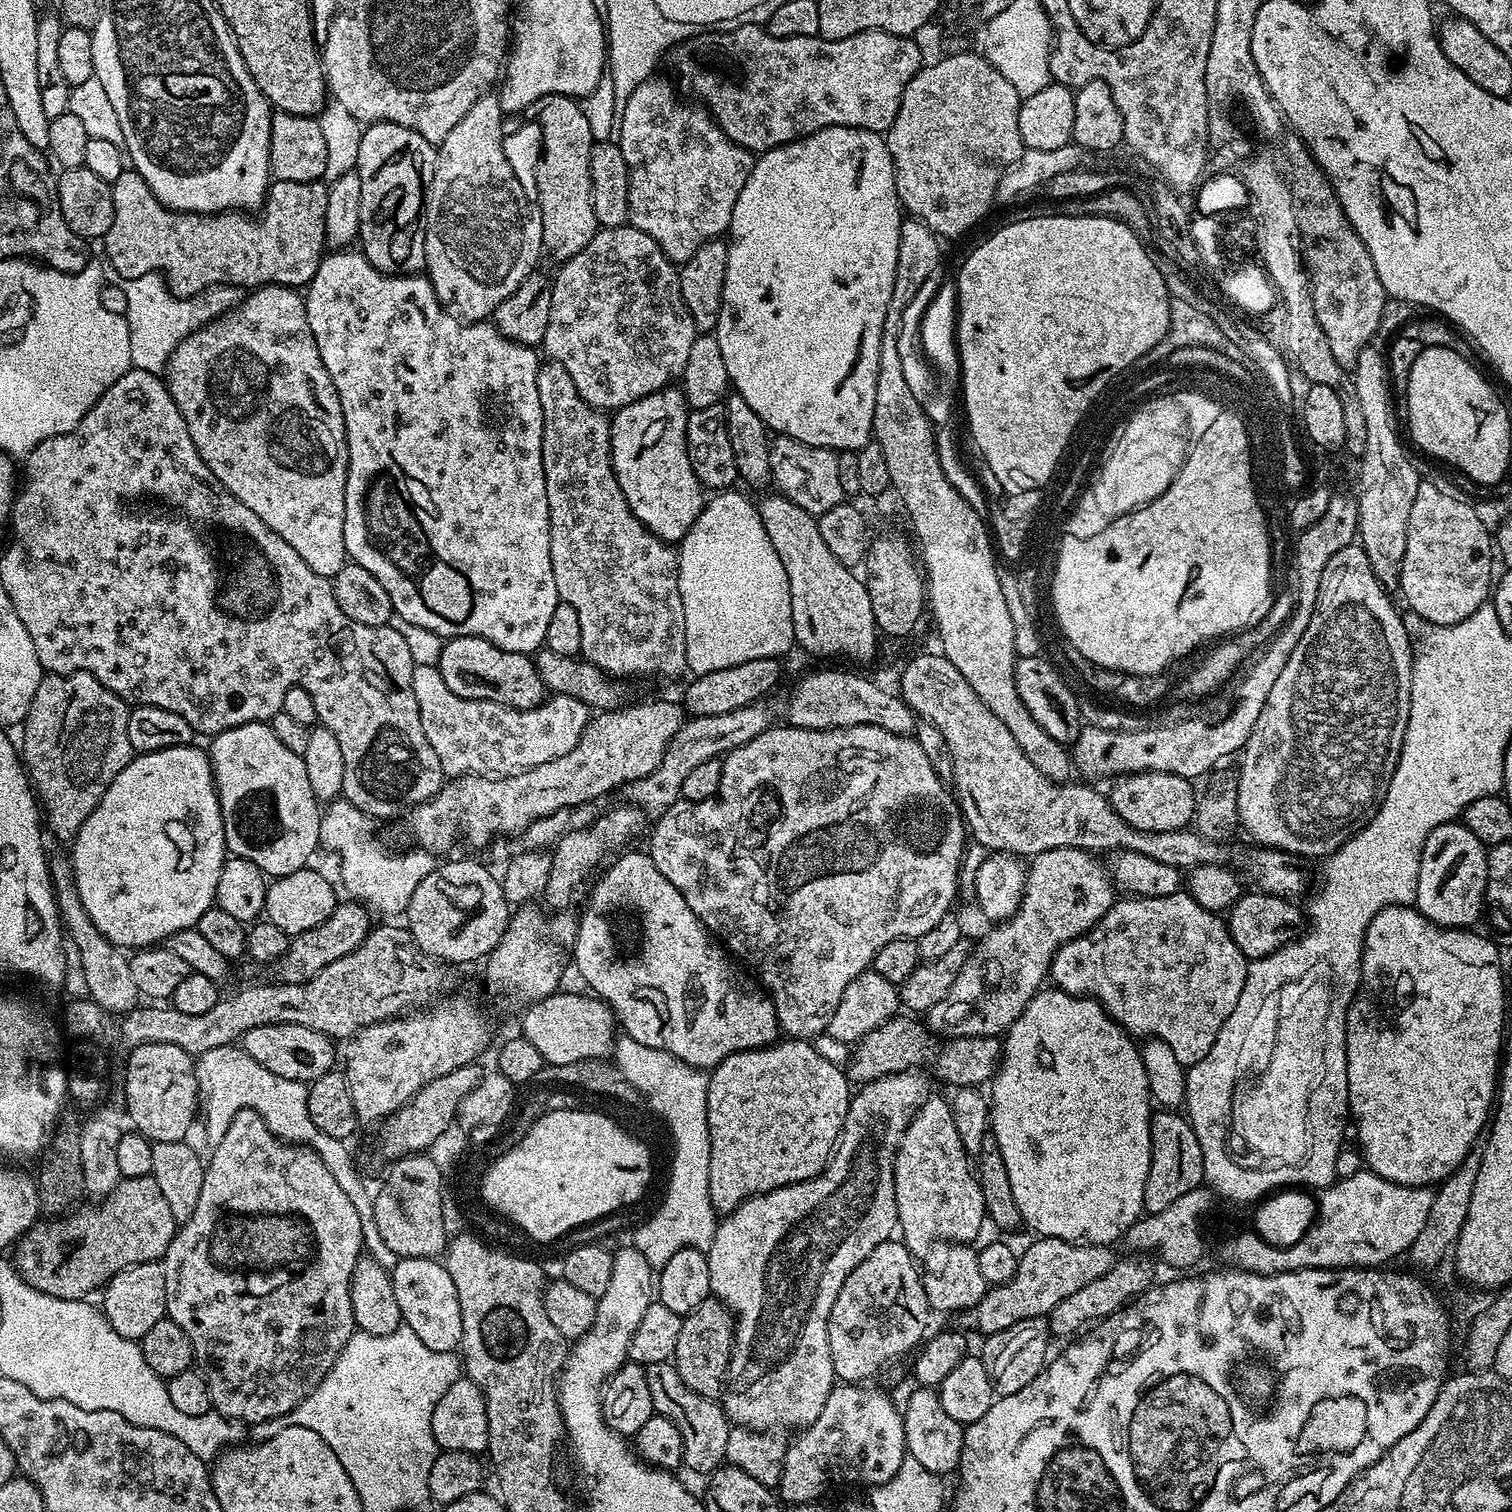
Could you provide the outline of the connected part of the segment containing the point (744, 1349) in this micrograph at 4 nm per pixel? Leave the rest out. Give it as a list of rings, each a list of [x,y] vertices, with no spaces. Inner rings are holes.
[[[920,1070],[910,1072],[899,1072],[889,1076],[879,1077],[870,1081],[859,1089],[849,1099],[846,1122],[842,1126],[839,1138],[836,1139],[836,1146],[832,1150],[832,1157],[828,1160],[828,1165],[812,1180],[803,1180],[797,1184],[787,1184],[781,1188],[775,1188],[769,1192],[762,1192],[758,1196],[752,1196],[746,1202],[742,1202],[732,1212],[727,1213],[717,1223],[714,1242],[710,1242],[710,1250],[707,1252],[708,1265],[710,1266],[710,1286],[711,1295],[721,1300],[726,1307],[732,1311],[736,1317],[736,1333],[734,1334],[734,1346],[730,1354],[730,1366],[728,1367],[728,1379],[726,1387],[722,1393],[722,1407],[724,1413],[733,1425],[741,1428],[755,1428],[757,1430],[784,1430],[780,1428],[792,1428],[799,1430],[810,1426],[818,1414],[822,1414],[822,1406],[826,1406],[826,1398],[830,1398],[832,1389],[836,1387],[838,1381],[834,1362],[830,1358],[830,1338],[828,1337],[828,1323],[830,1322],[830,1310],[834,1310],[834,1302],[838,1298],[838,1290],[850,1278],[854,1266],[866,1258],[874,1250],[874,1246],[882,1246],[882,1242],[893,1239],[898,1225],[898,1206],[896,1205],[896,1195],[894,1194],[894,1166],[896,1165],[896,1151],[900,1145],[900,1139],[904,1137],[904,1132],[908,1128],[908,1123],[917,1108],[924,1103],[929,1095],[929,1077]]]

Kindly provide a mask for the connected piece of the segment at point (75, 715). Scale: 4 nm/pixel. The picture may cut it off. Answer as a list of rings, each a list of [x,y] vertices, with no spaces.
[[[66,672],[63,674],[48,674],[38,686],[38,694],[34,694],[34,702],[28,711],[28,717],[24,719],[22,731],[24,731],[24,748],[22,744],[22,759],[24,767],[28,773],[29,781],[38,797],[39,803],[42,805],[43,811],[46,813],[46,824],[52,827],[52,832],[58,839],[64,842],[71,842],[78,834],[78,830],[82,826],[82,822],[86,822],[86,818],[90,816],[94,810],[94,806],[98,806],[98,802],[102,798],[102,794],[106,794],[106,786],[110,786],[110,782],[114,782],[114,778],[118,778],[118,774],[132,761],[133,750],[130,746],[130,738],[128,737],[128,714],[129,705],[119,696],[110,690],[106,690],[106,686],[102,686],[102,682],[98,682],[98,678],[94,678],[85,672]]]

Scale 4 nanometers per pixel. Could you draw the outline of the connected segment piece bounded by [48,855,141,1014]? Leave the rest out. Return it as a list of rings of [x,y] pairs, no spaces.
[[[67,855],[51,857],[48,872],[52,876],[52,891],[56,894],[56,907],[60,909],[60,919],[67,939],[78,946],[82,957],[83,973],[86,974],[88,987],[87,999],[94,1001],[102,1010],[113,1014],[123,1014],[137,1007],[141,999],[138,986],[134,986],[128,956],[101,934],[98,926],[90,922],[90,914],[82,906],[82,898],[78,898],[78,886],[74,882],[72,862]]]

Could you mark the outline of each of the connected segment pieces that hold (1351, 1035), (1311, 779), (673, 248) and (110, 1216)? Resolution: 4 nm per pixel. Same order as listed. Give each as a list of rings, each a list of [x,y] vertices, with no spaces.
[[[1406,904],[1383,908],[1374,916],[1366,930],[1360,963],[1360,989],[1352,999],[1346,1018],[1348,1106],[1354,1128],[1356,1124],[1356,1136],[1360,1139],[1359,1147],[1362,1149],[1367,1171],[1407,1188],[1439,1185],[1458,1170],[1472,1145],[1481,1139],[1498,1096],[1498,1073],[1502,1063],[1500,1043],[1504,1040],[1504,976],[1500,973],[1501,949],[1487,935],[1484,936],[1479,936],[1476,930],[1439,928],[1416,907]]]
[[[1353,542],[1347,544],[1342,550],[1338,550],[1338,554],[1334,554],[1334,558],[1330,558],[1330,562],[1326,562],[1326,570],[1322,570],[1322,582],[1318,586],[1318,598],[1316,599],[1316,609],[1310,618],[1310,626],[1306,626],[1306,634],[1302,634],[1302,638],[1298,638],[1298,646],[1294,646],[1294,654],[1290,654],[1290,658],[1286,658],[1286,666],[1282,670],[1282,674],[1278,674],[1278,678],[1274,681],[1274,687],[1270,689],[1270,698],[1266,698],[1266,706],[1262,706],[1262,714],[1258,714],[1258,722],[1254,722],[1254,730],[1250,734],[1250,738],[1244,743],[1240,760],[1240,781],[1234,784],[1236,790],[1236,805],[1238,806],[1238,814],[1240,815],[1240,823],[1243,831],[1248,831],[1257,845],[1266,848],[1278,848],[1281,852],[1291,854],[1296,858],[1304,858],[1300,856],[1320,856],[1319,858],[1327,857],[1333,852],[1337,852],[1350,837],[1355,836],[1357,832],[1361,832],[1367,824],[1372,821],[1376,811],[1379,810],[1380,804],[1384,800],[1384,795],[1388,789],[1390,778],[1394,774],[1394,770],[1398,766],[1398,758],[1402,750],[1402,742],[1406,734],[1406,726],[1410,718],[1410,686],[1412,685],[1412,657],[1414,655],[1414,644],[1408,635],[1406,626],[1404,625],[1404,617],[1392,605],[1392,600],[1389,593],[1378,582],[1378,578],[1374,574],[1374,570],[1370,566],[1370,558],[1366,558],[1366,550],[1360,547],[1359,543]]]
[[[657,78],[642,82],[623,111],[618,143],[628,167],[631,227],[650,234],[668,259],[679,266],[698,246],[727,233],[734,202],[750,178],[754,156],[732,143],[707,108],[683,104],[673,88]]]
[[[152,1175],[121,1179],[120,1185],[103,1202],[93,1204],[96,1204],[93,1208],[80,1206],[59,1218],[41,1219],[16,1241],[16,1273],[27,1284],[34,1286],[34,1290],[42,1290],[42,1294],[50,1294],[54,1298],[88,1300],[91,1292],[99,1293],[114,1274],[142,1262],[163,1261],[170,1242],[176,1237],[178,1225]]]

